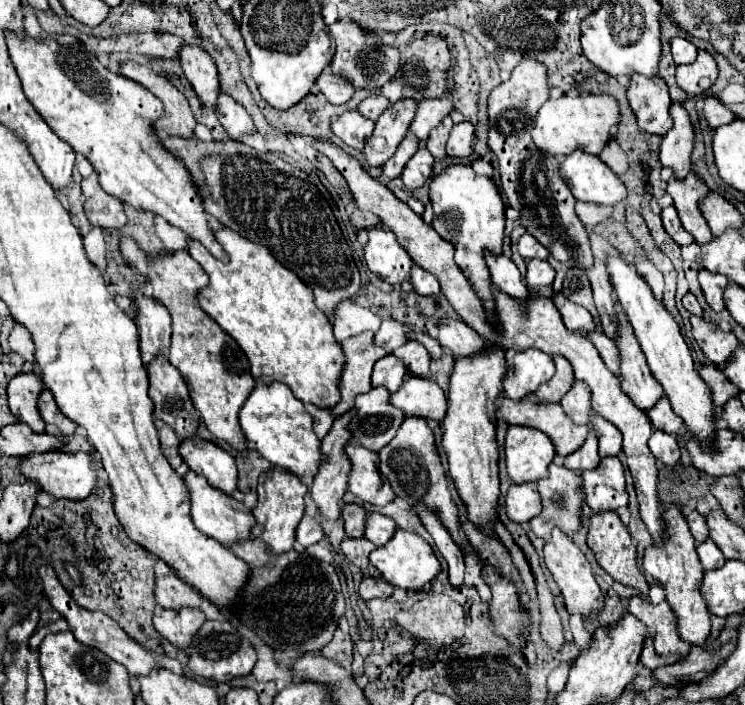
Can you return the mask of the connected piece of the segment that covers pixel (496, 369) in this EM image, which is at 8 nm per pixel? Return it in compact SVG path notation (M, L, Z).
M490 348L488 352L460 358L450 376L448 412L442 422L444 436L442 448L448 456L450 478L468 508L468 518L478 524L486 534L492 534L488 522L496 518L496 504L500 496L498 480L498 444L494 440L496 424L496 396L502 392L504 378L504 352Z

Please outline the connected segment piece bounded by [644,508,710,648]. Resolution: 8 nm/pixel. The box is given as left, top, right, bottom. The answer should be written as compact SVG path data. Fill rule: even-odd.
M666 508L664 520L666 520L666 538L662 544L654 544L652 548L646 550L644 570L662 584L666 592L666 602L672 606L672 612L676 616L680 638L692 646L706 648L708 634L710 634L710 612L704 604L704 598L700 596L700 584L704 578L704 570L700 568L700 562L698 562L696 542L678 508Z

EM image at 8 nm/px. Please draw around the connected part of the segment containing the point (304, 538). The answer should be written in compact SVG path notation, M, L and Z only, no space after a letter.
M304 516L304 518L300 520L300 524L298 524L298 528L296 528L296 540L298 540L304 548L320 542L322 536L324 536L324 532L322 532L320 524L318 524L312 516Z

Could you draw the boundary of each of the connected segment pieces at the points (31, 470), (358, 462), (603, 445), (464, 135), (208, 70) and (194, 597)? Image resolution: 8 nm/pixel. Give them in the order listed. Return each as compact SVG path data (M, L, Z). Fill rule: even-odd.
M44 452L44 454L30 454L22 460L22 474L30 480L36 480L44 492L56 496L56 498L68 498L68 500L84 500L92 488L98 482L98 470L94 466L94 456L86 452Z
M348 442L346 456L352 464L350 476L348 476L348 492L352 492L362 502L384 506L392 502L394 492L388 488L388 482L380 476L376 468L376 452L368 452L366 448L360 448L360 444Z
M592 416L592 424L596 424L596 436L598 436L598 454L600 458L618 456L622 450L622 436L620 430L606 422L600 416Z
M460 122L454 124L448 144L446 144L446 154L458 156L458 158L468 158L472 154L472 136L474 136L474 126L470 122Z
M184 46L180 48L180 64L200 102L206 106L216 106L220 96L220 80L214 60L202 48Z
M176 574L156 578L156 602L168 610L180 608L200 608L202 596L188 584L184 584Z

